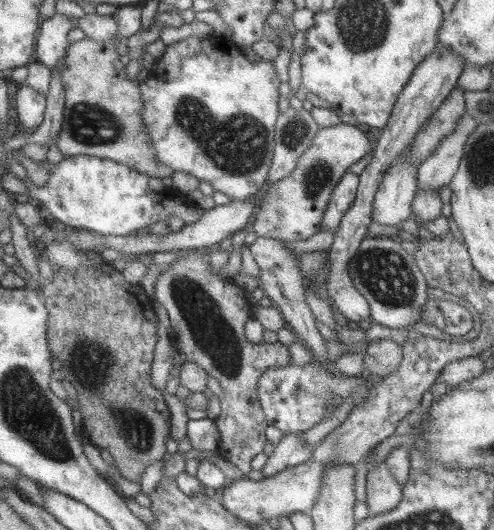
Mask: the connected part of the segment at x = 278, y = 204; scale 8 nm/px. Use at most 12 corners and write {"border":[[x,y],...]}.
{"border":[[325,127],[270,183],[255,235],[301,243],[341,175],[371,151],[363,128]]}

